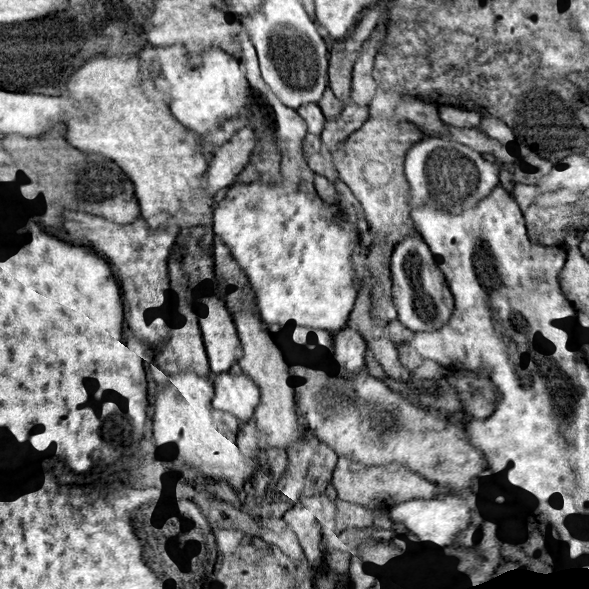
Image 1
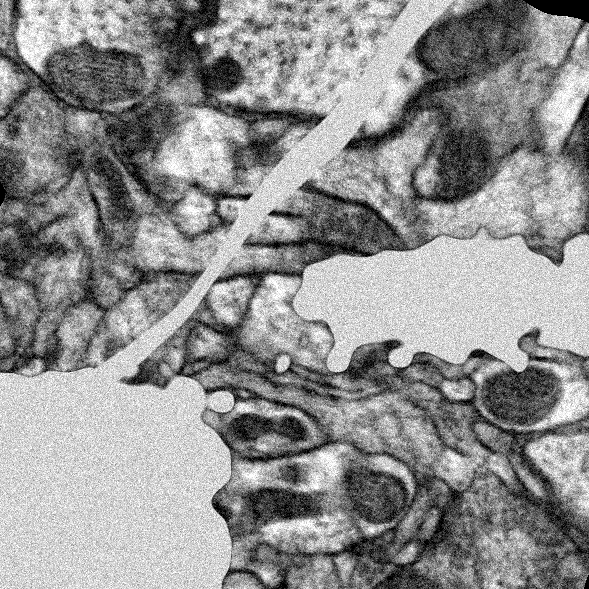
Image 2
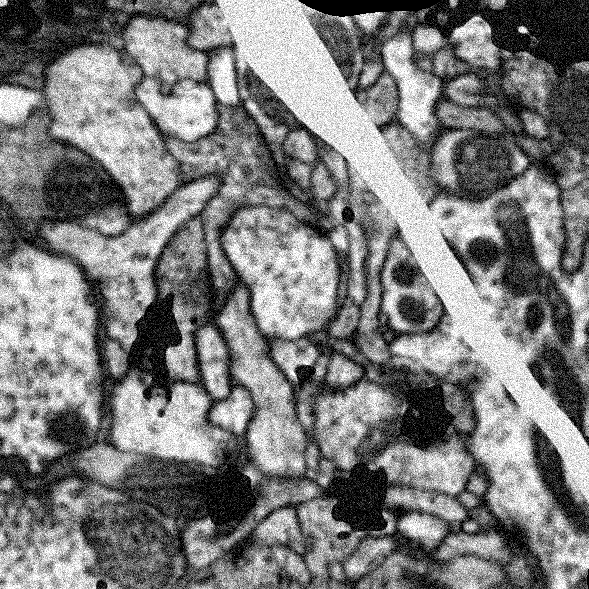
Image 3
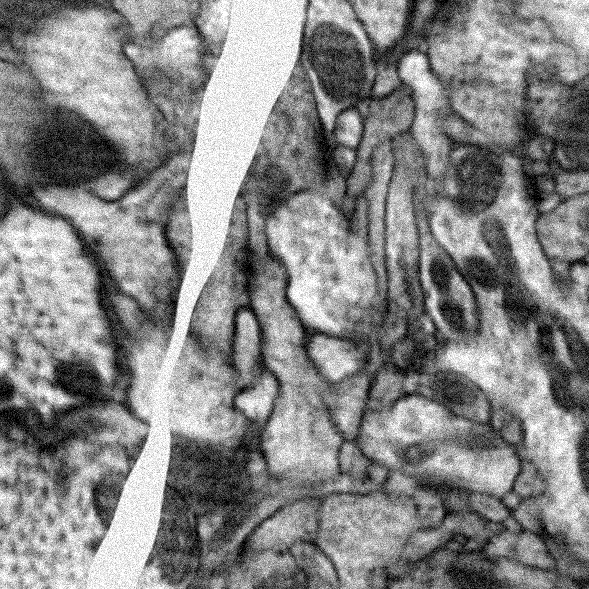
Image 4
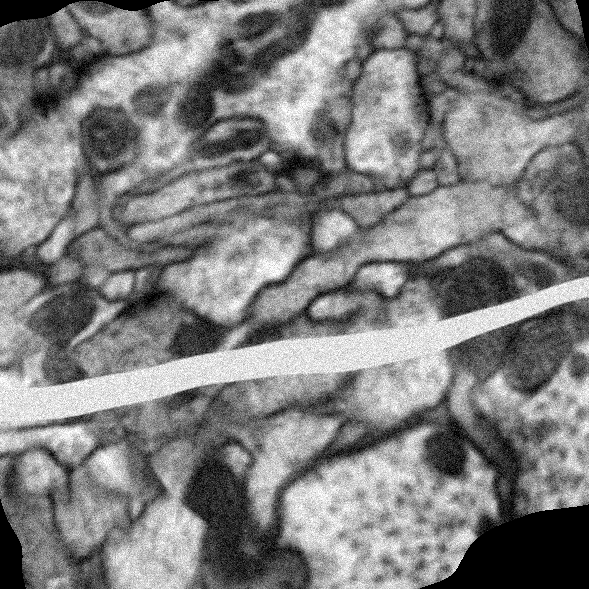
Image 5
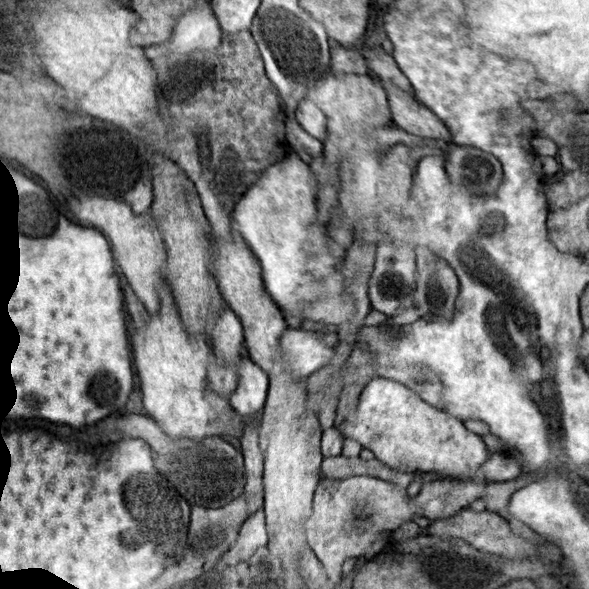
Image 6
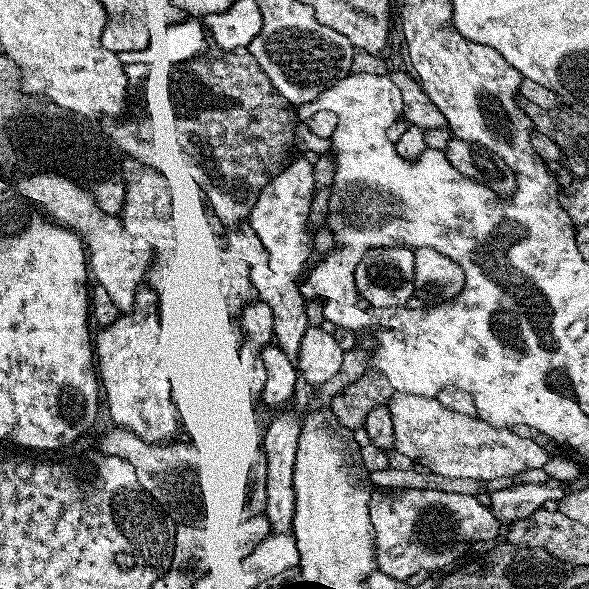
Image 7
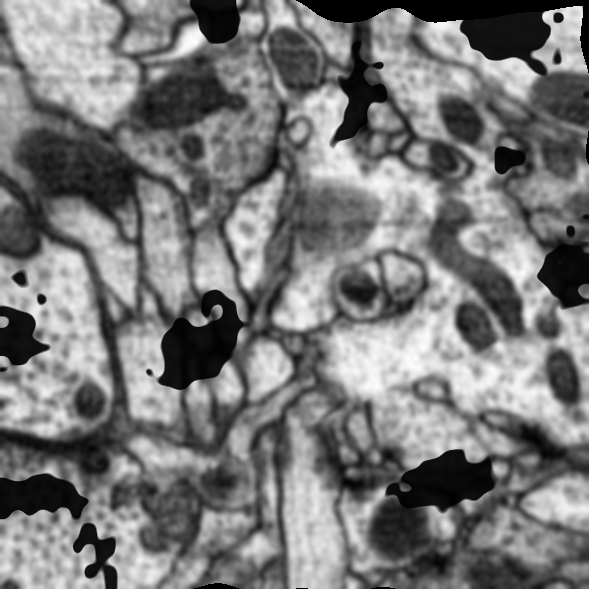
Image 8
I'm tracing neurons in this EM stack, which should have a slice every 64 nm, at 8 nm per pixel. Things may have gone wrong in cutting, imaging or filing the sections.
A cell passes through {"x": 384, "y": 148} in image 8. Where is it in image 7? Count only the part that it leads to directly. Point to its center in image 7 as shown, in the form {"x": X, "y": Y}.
{"x": 409, "y": 147}

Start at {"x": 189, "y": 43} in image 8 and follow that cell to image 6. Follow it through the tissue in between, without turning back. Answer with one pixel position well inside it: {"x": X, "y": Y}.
{"x": 235, "y": 10}

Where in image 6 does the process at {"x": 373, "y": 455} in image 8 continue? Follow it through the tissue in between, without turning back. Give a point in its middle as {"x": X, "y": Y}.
{"x": 349, "y": 448}

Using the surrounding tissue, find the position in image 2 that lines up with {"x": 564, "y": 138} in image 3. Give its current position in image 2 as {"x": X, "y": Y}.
{"x": 383, "y": 576}

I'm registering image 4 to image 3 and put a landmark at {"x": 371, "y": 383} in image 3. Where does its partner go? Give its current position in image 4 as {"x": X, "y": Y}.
{"x": 424, "y": 397}

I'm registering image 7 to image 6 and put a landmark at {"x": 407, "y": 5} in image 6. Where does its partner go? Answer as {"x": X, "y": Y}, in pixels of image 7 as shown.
{"x": 418, "y": 0}

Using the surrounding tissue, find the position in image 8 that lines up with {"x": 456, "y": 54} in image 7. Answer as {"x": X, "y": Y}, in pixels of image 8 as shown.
{"x": 425, "y": 69}

